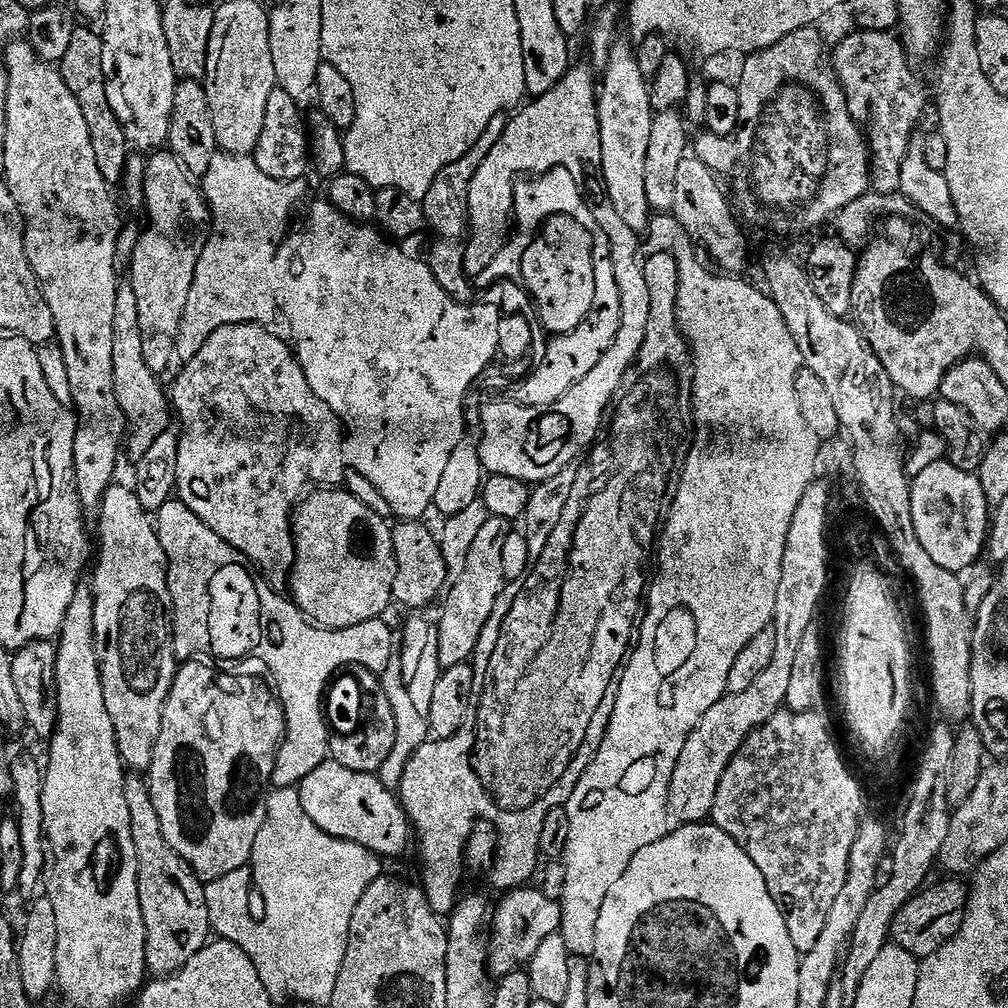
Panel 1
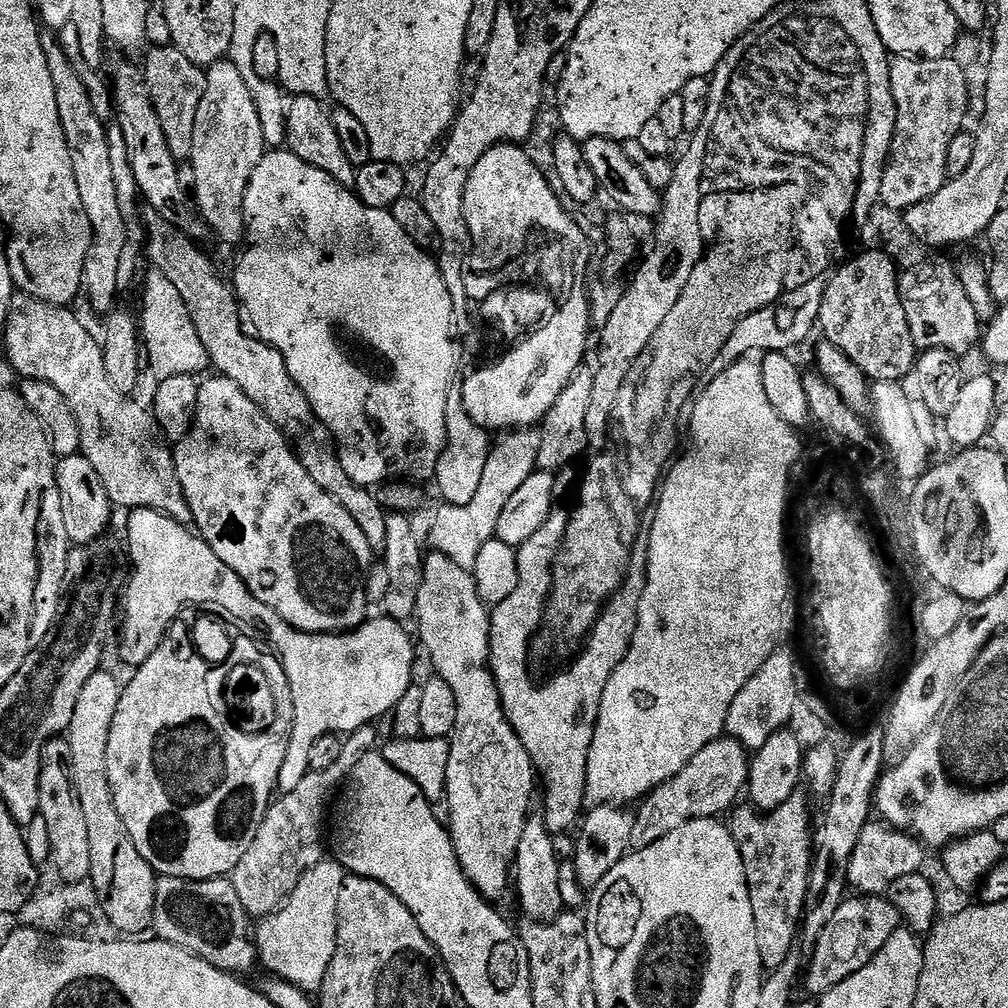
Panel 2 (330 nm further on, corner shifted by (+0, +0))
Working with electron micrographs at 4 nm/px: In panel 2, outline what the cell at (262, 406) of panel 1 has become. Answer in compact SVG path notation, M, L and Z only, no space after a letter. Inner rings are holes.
M215 379L203 381L198 419L188 437L177 443L174 448L178 478L182 482L182 490L186 494L186 500L192 510L194 524L199 535L203 536L204 541L211 546L214 554L218 554L218 558L222 558L222 562L226 562L226 566L230 566L230 570L234 570L234 574L238 574L242 578L246 587L263 604L270 606L270 610L274 610L285 622L297 628L298 631L339 634L359 628L370 616L368 613L368 575L372 572L372 544L368 541L363 526L359 524L361 521L353 513L345 510L327 490L318 486L318 482L314 482L314 478L310 478L310 474L304 469L300 459L296 457L289 437L281 432L280 427L268 417L268 413L263 408L258 407L246 395L242 386L238 386L233 380Z

